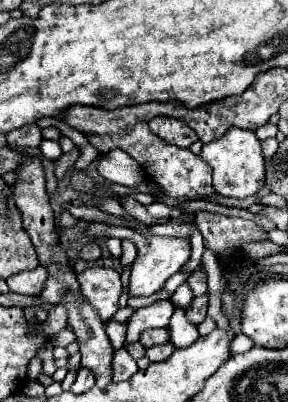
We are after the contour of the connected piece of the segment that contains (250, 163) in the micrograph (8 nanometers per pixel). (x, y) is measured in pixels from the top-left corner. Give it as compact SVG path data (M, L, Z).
M229 128L227 134L219 140L203 144L201 160L213 168L213 188L219 196L233 196L233 198L247 198L253 196L265 178L265 160L261 154L261 142L255 132L243 128Z

